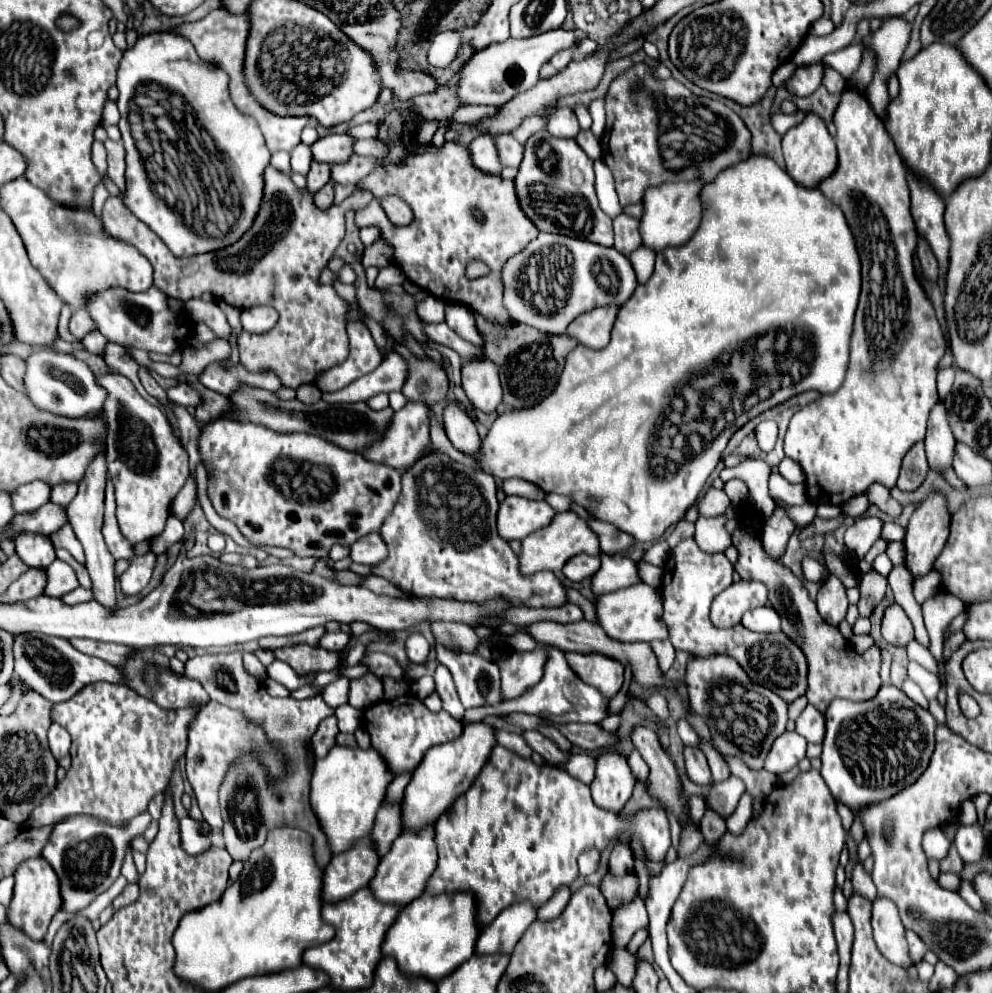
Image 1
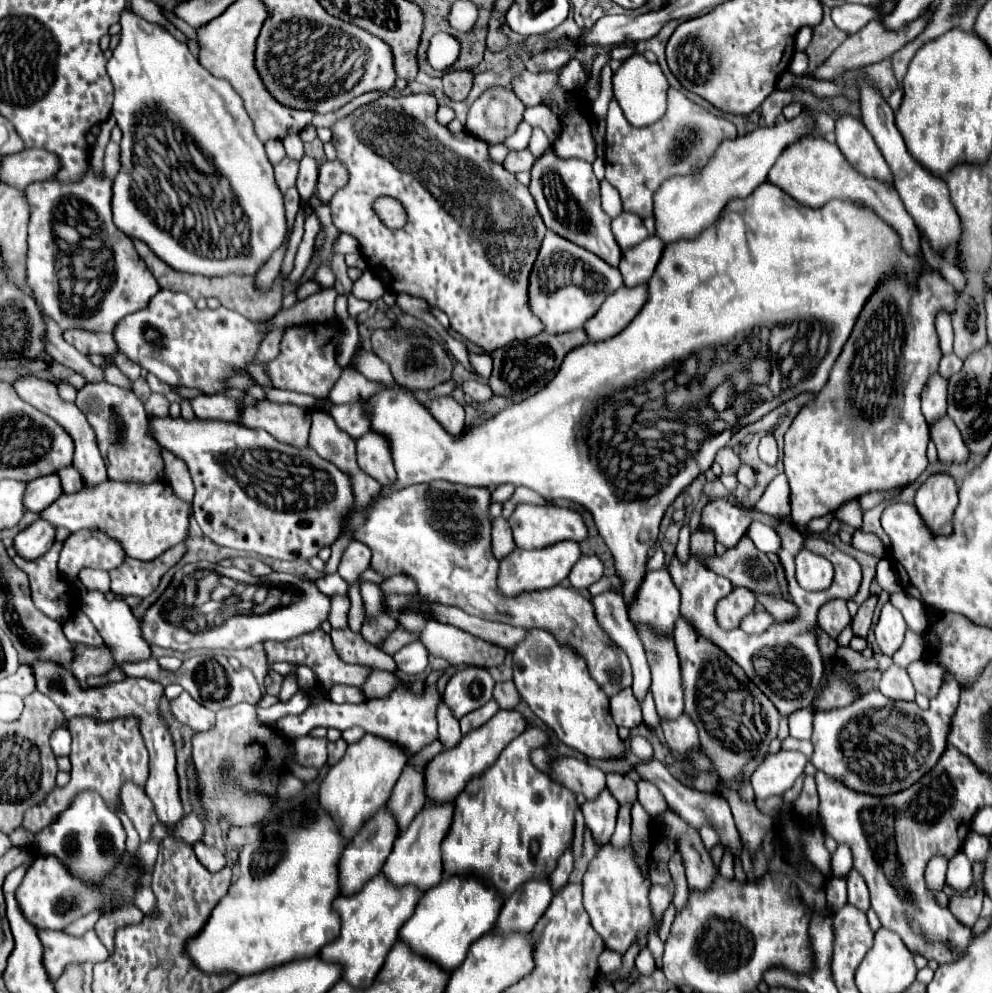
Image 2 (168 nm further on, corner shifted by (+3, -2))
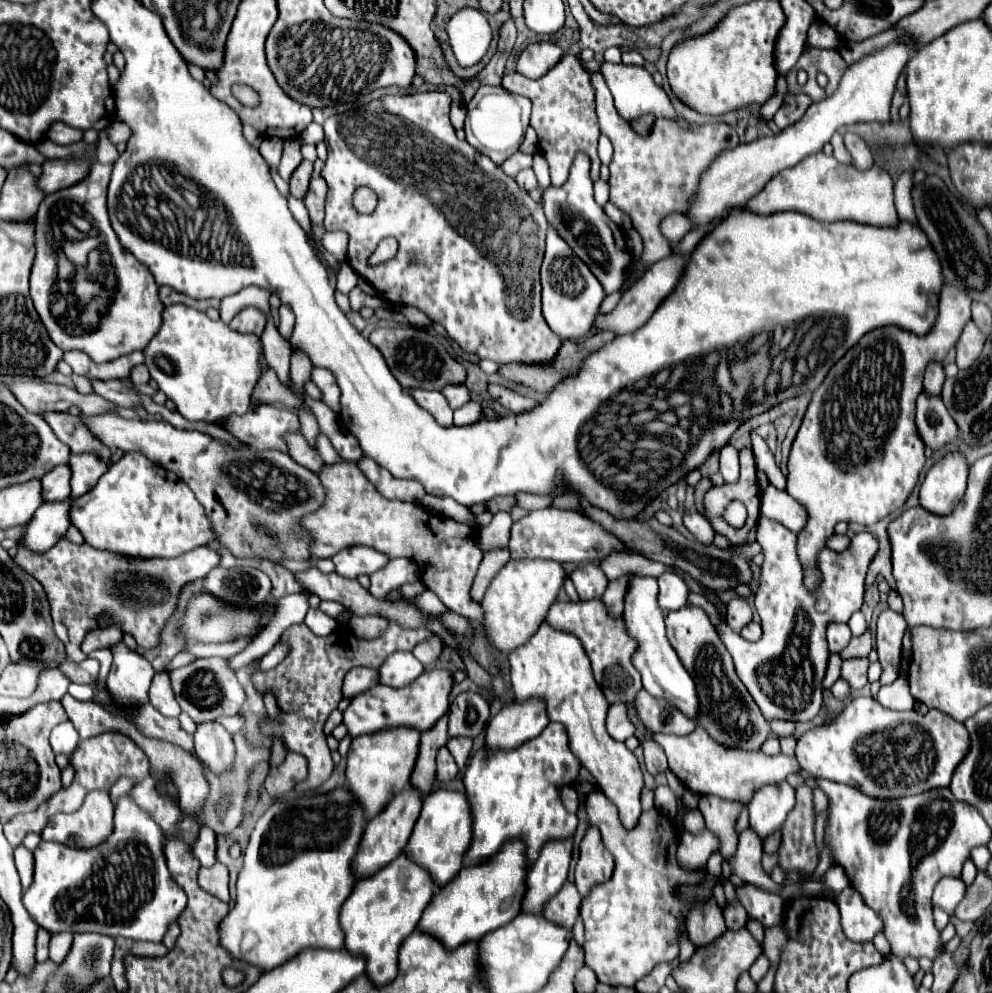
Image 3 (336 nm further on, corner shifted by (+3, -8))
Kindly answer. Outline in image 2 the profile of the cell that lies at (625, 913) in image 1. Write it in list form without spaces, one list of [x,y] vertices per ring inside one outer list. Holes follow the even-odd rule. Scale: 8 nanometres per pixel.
[[[646,946],[641,950],[635,960],[635,966],[642,975],[651,975],[656,969],[653,956]]]

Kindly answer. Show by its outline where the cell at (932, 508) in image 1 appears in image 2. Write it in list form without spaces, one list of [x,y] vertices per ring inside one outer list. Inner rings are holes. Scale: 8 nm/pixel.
[[[933,474],[919,486],[915,506],[933,532],[951,534],[951,518],[959,502],[957,492],[959,488],[949,474]]]

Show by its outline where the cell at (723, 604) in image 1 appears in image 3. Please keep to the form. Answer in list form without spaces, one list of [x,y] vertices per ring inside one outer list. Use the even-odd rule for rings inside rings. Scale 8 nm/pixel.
[[[733,598],[727,602],[727,624],[733,632],[741,632],[745,624],[751,622],[751,608],[745,598]]]

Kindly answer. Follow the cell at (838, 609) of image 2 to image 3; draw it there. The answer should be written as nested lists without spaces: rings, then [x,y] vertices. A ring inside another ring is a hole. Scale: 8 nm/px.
[[[831,622],[831,626],[827,626],[827,642],[831,652],[841,652],[849,644],[849,640],[851,640],[851,630],[847,624]]]

